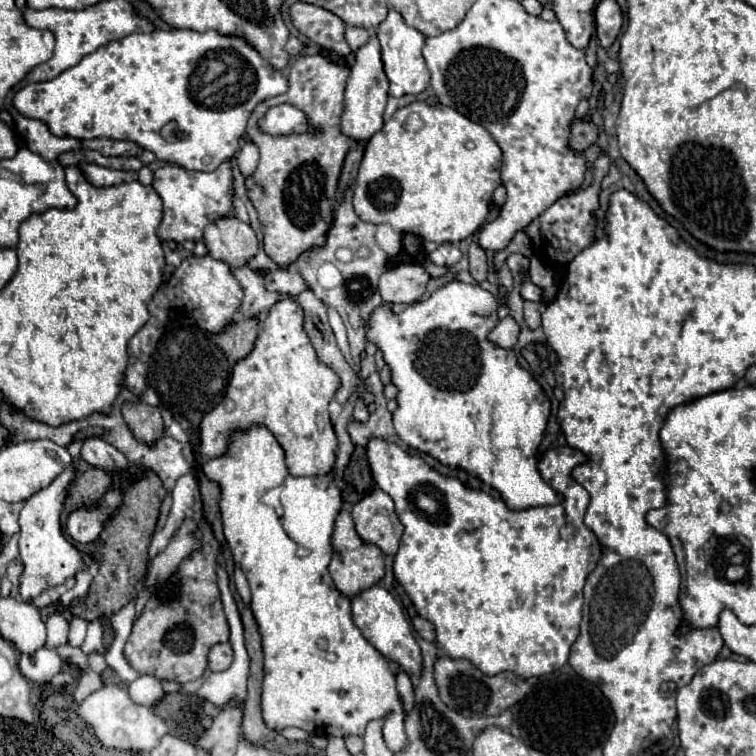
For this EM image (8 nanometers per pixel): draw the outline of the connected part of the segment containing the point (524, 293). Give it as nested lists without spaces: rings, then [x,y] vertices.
[[[524,279],[520,285],[520,297],[524,301],[542,301],[542,289]]]

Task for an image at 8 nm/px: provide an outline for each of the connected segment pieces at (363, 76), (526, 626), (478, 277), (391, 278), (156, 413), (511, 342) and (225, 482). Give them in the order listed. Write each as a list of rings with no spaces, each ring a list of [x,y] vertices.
[[[372,37],[364,47],[356,51],[356,63],[352,65],[350,77],[346,83],[340,131],[352,141],[368,141],[384,125],[382,113],[386,107],[386,97],[388,97],[388,79],[384,73],[382,57],[380,57],[380,43],[376,37]]]
[[[370,439],[366,445],[366,455],[368,455],[368,463],[370,463],[370,471],[372,477],[376,481],[376,485],[388,493],[394,501],[396,507],[396,515],[400,519],[400,523],[404,525],[404,533],[400,539],[400,549],[394,557],[394,577],[396,581],[404,587],[404,591],[408,593],[408,597],[412,599],[416,611],[420,617],[428,619],[434,629],[436,629],[436,643],[442,651],[442,655],[452,657],[452,659],[468,659],[474,667],[478,667],[484,675],[492,677],[496,673],[502,671],[510,671],[520,679],[530,679],[530,677],[538,677],[538,675],[548,675],[552,671],[558,671],[570,655],[570,647],[572,643],[578,639],[580,635],[580,619],[582,619],[582,587],[586,577],[594,571],[598,559],[600,559],[600,545],[596,535],[584,525],[584,515],[586,515],[586,507],[588,507],[588,491],[584,491],[584,487],[580,487],[574,479],[572,479],[572,469],[580,463],[586,461],[586,457],[564,445],[564,447],[556,447],[544,453],[544,457],[538,463],[538,469],[542,473],[542,479],[556,489],[560,495],[564,495],[564,501],[558,505],[546,505],[546,507],[532,507],[526,511],[510,511],[502,499],[494,499],[492,495],[484,493],[484,491],[472,491],[466,489],[458,479],[454,477],[442,477],[440,473],[436,473],[432,467],[428,467],[420,457],[414,457],[406,451],[402,451],[396,443],[390,441],[382,441],[382,439]]]
[[[472,241],[470,243],[470,275],[474,277],[476,283],[482,283],[484,279],[487,279],[488,263],[486,257],[486,251],[478,245],[478,241]]]
[[[398,265],[380,277],[378,291],[386,303],[416,303],[422,299],[430,275],[422,265]]]
[[[124,403],[122,415],[132,435],[140,443],[154,445],[160,437],[164,437],[164,421],[158,407],[150,407],[144,403]]]
[[[512,317],[502,319],[490,333],[488,333],[488,341],[492,341],[494,345],[502,347],[502,349],[510,349],[516,345],[518,341],[518,323]]]
[[[252,427],[248,431],[238,431],[236,435],[232,435],[232,445],[228,449],[226,455],[222,455],[220,459],[210,459],[202,465],[202,471],[216,483],[220,483],[222,487],[222,499],[220,499],[220,511],[222,511],[222,523],[224,523],[224,535],[226,535],[226,541],[232,549],[232,555],[234,555],[234,561],[240,565],[240,569],[244,571],[248,583],[250,583],[250,591],[252,591],[252,613],[254,613],[254,619],[258,623],[258,631],[262,635],[262,651],[264,651],[264,683],[262,683],[262,715],[264,715],[264,723],[274,729],[274,731],[282,731],[286,727],[298,727],[298,729],[304,729],[312,735],[320,735],[320,737],[330,737],[330,735],[336,735],[336,737],[346,737],[346,735],[364,735],[364,729],[368,725],[368,721],[374,721],[374,719],[382,719],[384,725],[382,725],[382,733],[384,733],[384,741],[388,745],[390,751],[400,751],[404,749],[404,743],[406,743],[406,735],[404,735],[404,707],[400,703],[400,695],[396,691],[396,677],[392,675],[390,667],[388,667],[388,661],[380,655],[380,651],[376,651],[366,639],[364,635],[360,633],[360,629],[354,625],[352,621],[352,611],[350,611],[350,599],[346,599],[344,595],[340,595],[336,589],[334,589],[334,583],[332,583],[332,577],[328,573],[328,563],[332,559],[332,549],[326,547],[326,553],[322,551],[314,551],[310,555],[303,555],[296,549],[296,543],[288,537],[286,531],[284,531],[280,519],[283,514],[283,507],[280,506],[280,494],[282,491],[282,479],[286,479],[288,471],[286,471],[286,463],[284,463],[284,451],[282,447],[278,445],[276,437],[266,429],[266,427]]]

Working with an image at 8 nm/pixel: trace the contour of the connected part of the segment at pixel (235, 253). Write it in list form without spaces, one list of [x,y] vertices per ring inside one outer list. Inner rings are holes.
[[[236,217],[220,219],[220,223],[208,225],[204,229],[204,243],[208,253],[214,259],[230,265],[230,269],[246,265],[258,253],[254,229]]]

